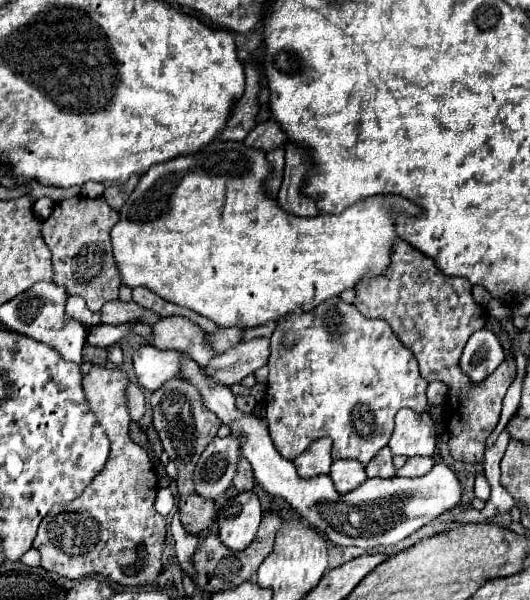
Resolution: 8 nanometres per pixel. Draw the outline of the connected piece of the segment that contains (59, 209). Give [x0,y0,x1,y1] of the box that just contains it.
[43,195,121,311]

